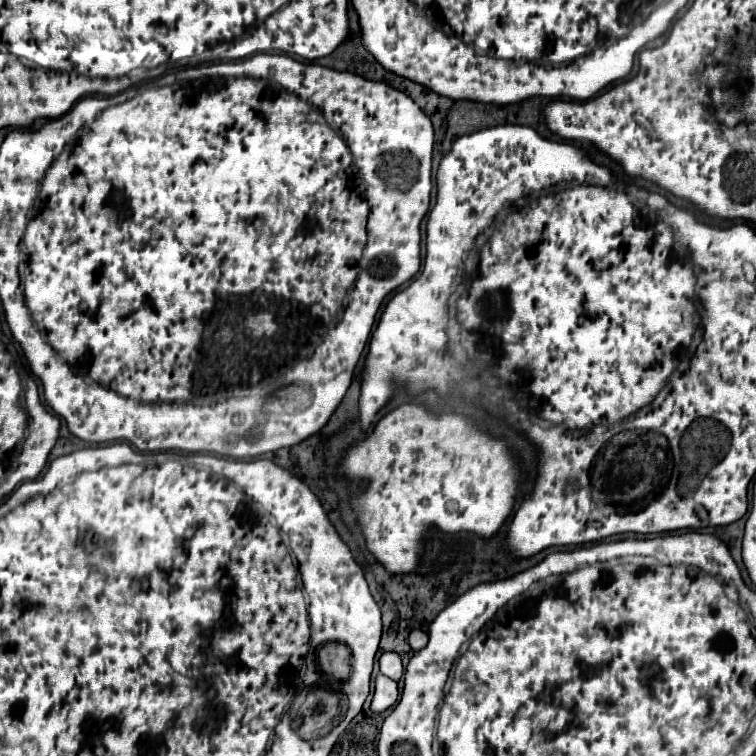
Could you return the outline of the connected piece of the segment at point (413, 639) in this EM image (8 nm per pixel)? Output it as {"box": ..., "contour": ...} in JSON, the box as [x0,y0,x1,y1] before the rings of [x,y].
{"box":[408,629,428,651],"contour":[[[414,629],[414,631],[410,631],[408,643],[410,643],[412,651],[420,651],[422,647],[426,647],[426,643],[428,643],[428,635],[426,635],[424,631],[420,631],[420,629]]]}

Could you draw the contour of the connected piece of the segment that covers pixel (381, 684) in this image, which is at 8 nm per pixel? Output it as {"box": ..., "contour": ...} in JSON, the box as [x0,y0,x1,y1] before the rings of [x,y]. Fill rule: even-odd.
{"box":[372,675,398,713],"contour":[[[378,675],[374,681],[374,697],[372,697],[372,711],[382,713],[398,701],[398,685],[396,681]]]}

